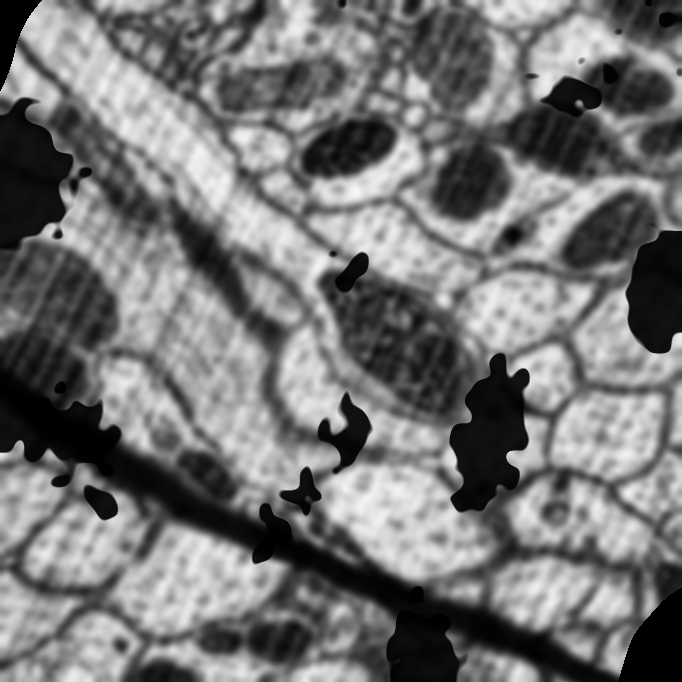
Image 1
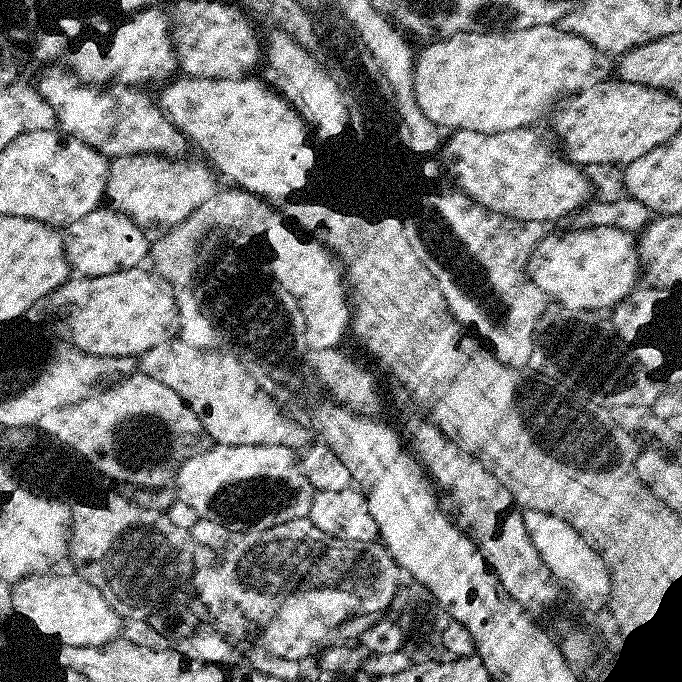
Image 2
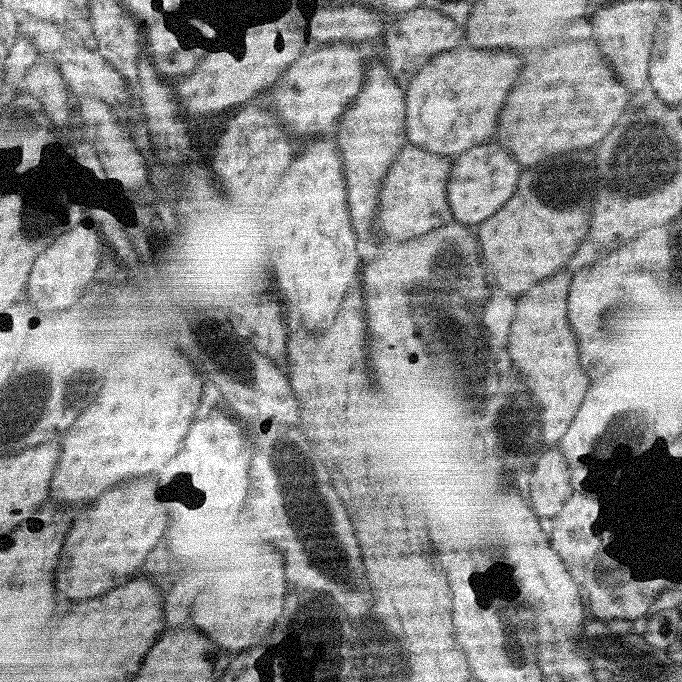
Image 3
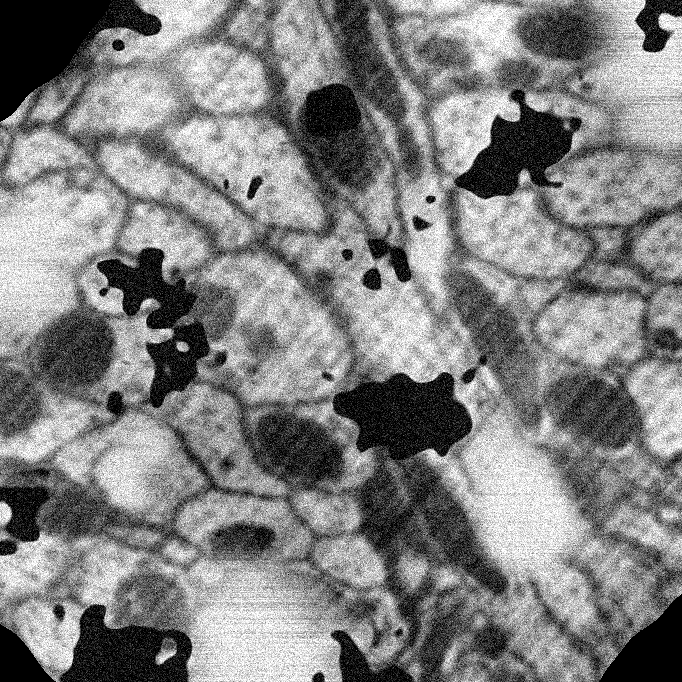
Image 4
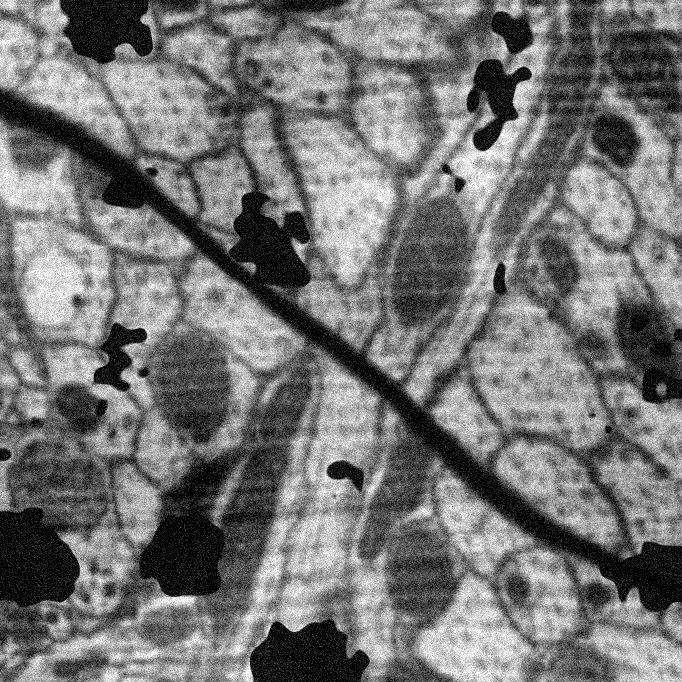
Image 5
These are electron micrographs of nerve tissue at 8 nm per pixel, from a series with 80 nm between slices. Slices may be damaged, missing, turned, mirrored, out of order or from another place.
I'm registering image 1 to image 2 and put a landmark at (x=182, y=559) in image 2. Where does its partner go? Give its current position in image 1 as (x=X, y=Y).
(x=413, y=69)

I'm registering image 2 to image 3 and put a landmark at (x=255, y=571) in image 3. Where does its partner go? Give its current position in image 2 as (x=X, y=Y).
(x=549, y=266)

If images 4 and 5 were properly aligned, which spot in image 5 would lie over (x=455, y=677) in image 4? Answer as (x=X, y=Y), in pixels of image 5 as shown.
(x=118, y=671)

